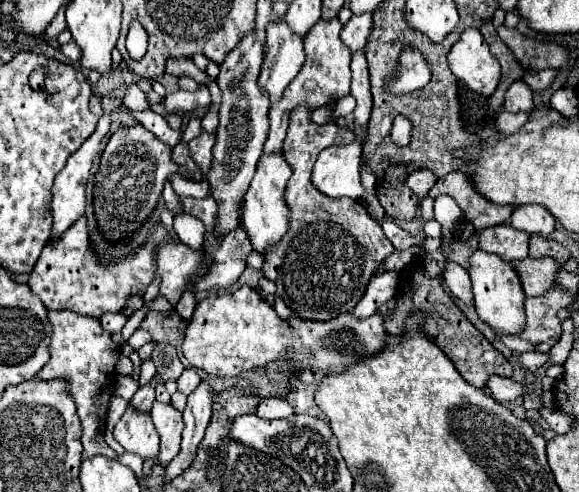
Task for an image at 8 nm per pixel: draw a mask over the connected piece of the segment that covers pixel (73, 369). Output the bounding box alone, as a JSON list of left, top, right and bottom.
[36,311,120,459]

